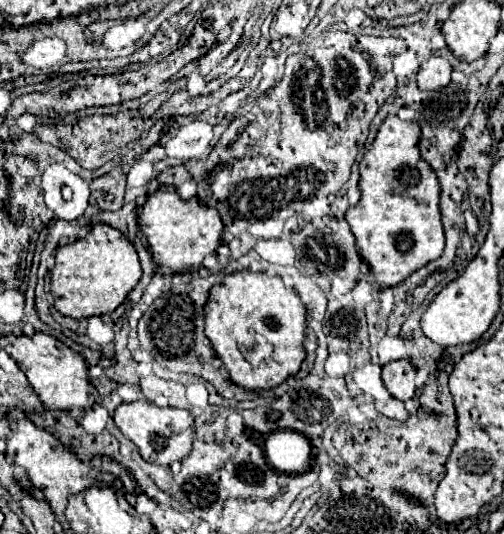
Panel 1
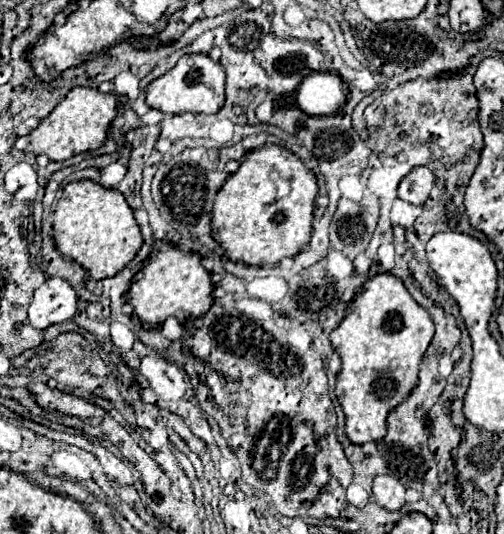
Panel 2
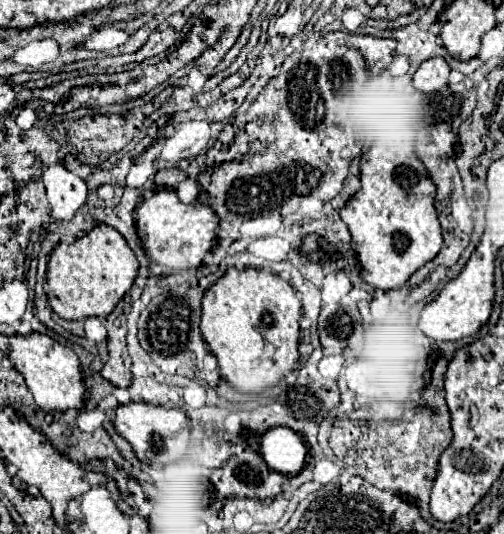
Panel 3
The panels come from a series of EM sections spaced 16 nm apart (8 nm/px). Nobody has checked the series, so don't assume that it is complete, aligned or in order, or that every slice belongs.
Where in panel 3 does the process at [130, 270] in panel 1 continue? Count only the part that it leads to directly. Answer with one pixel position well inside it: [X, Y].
[86, 280]

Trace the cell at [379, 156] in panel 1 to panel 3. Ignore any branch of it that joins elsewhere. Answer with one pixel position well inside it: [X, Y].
[393, 222]

